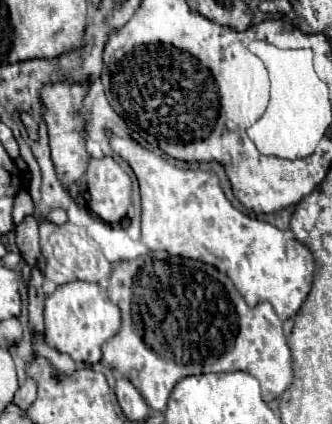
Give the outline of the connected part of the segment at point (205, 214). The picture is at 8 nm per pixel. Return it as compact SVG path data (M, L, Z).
M112 136L110 146L116 154L120 154L122 160L130 164L138 178L142 196L142 240L150 250L166 250L172 256L200 260L204 264L218 268L220 272L228 274L228 278L232 278L236 290L242 294L248 306L256 306L258 302L270 302L280 320L292 318L302 308L314 278L314 258L306 244L302 244L296 238L286 238L282 230L268 222L260 222L238 212L224 196L216 174L176 168L162 156L126 138Z

